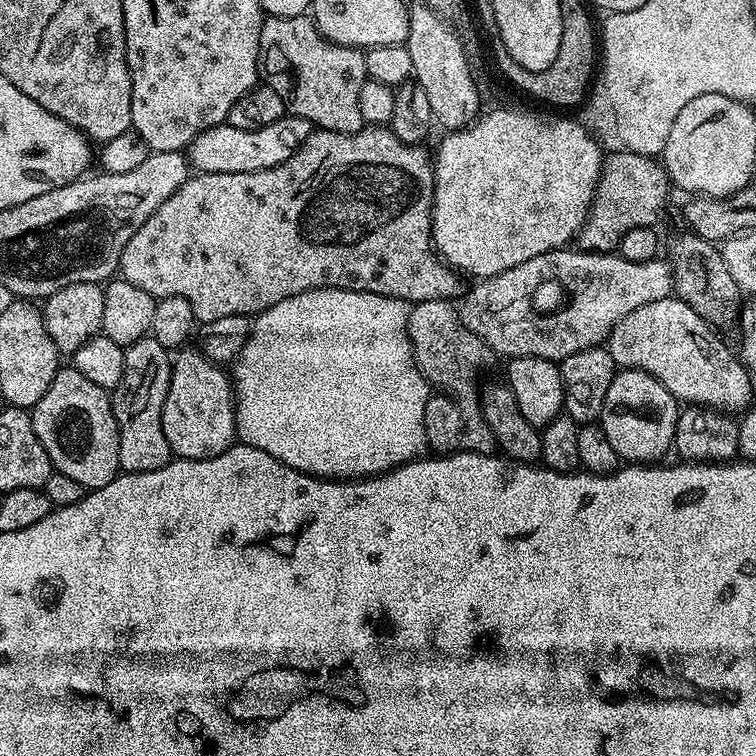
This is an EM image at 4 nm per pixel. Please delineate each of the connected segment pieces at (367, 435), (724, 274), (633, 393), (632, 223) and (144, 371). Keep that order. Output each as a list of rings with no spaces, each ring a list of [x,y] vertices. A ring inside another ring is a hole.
[[[315,288],[290,298],[282,298],[274,306],[259,313],[252,321],[252,333],[242,346],[240,357],[234,362],[235,423],[239,443],[249,444],[258,450],[266,450],[278,462],[307,476],[318,476],[330,480],[359,480],[369,476],[378,476],[400,464],[419,460],[429,451],[426,434],[426,402],[430,395],[430,385],[416,364],[416,355],[412,352],[412,343],[408,337],[409,301],[390,298],[382,294],[355,292],[345,288]]]
[[[682,232],[670,246],[668,254],[672,266],[672,286],[675,295],[685,300],[703,320],[717,329],[735,325],[742,307],[742,293],[723,261],[719,247],[710,240],[689,232]]]
[[[626,368],[617,371],[616,377],[610,382],[598,423],[621,461],[651,464],[663,461],[663,456],[673,447],[680,413],[677,400],[672,397],[670,390],[666,390],[666,386],[662,386],[662,382],[658,382],[656,376],[637,368]]]
[[[609,151],[604,157],[604,165],[600,167],[596,193],[578,237],[579,247],[585,252],[615,253],[630,230],[655,225],[668,200],[670,181],[663,163],[650,156],[619,151]]]
[[[151,334],[124,349],[126,367],[122,382],[111,393],[114,418],[118,422],[118,462],[120,472],[149,472],[166,466],[174,453],[162,430],[162,406],[172,377],[173,357]]]

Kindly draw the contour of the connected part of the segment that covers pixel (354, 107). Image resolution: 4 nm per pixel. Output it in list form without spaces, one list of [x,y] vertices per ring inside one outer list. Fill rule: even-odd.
[[[311,15],[268,16],[260,35],[258,76],[282,98],[285,109],[306,118],[325,132],[361,132],[366,126],[358,106],[358,90],[367,77],[364,52],[332,44],[313,22]]]

